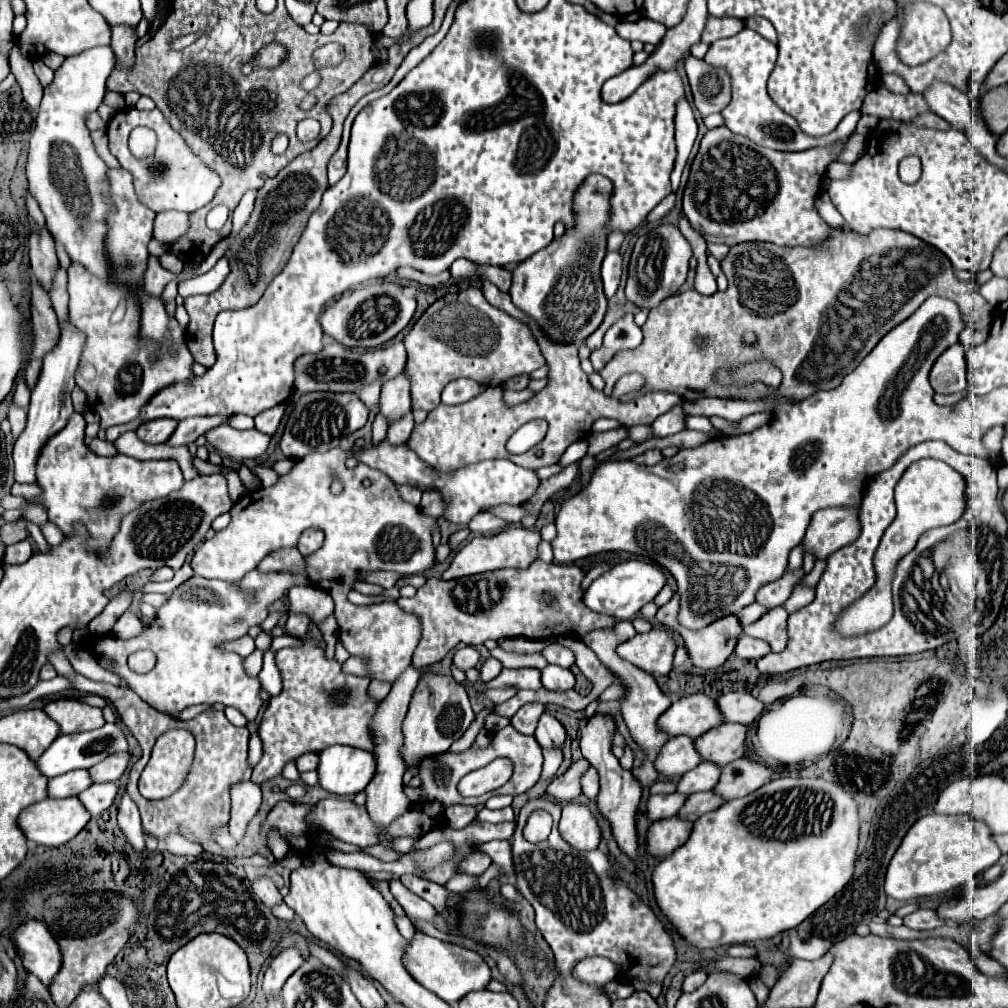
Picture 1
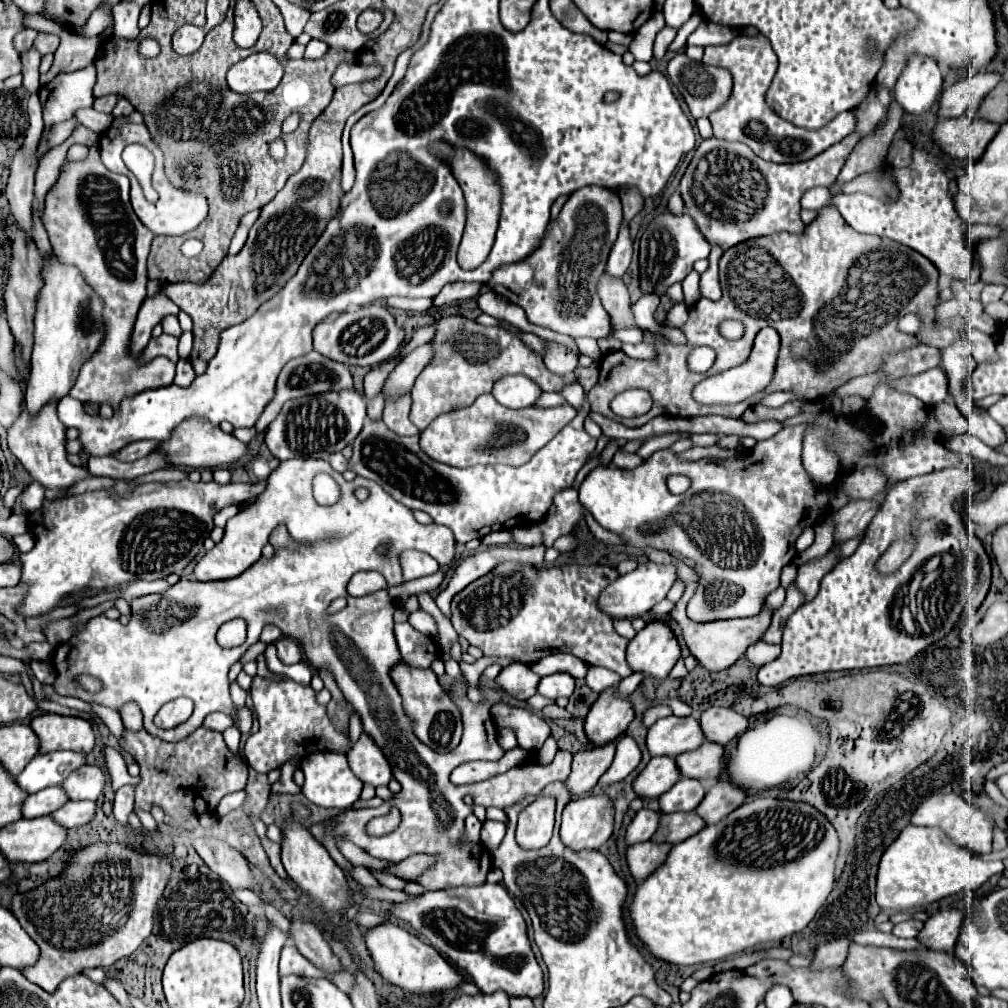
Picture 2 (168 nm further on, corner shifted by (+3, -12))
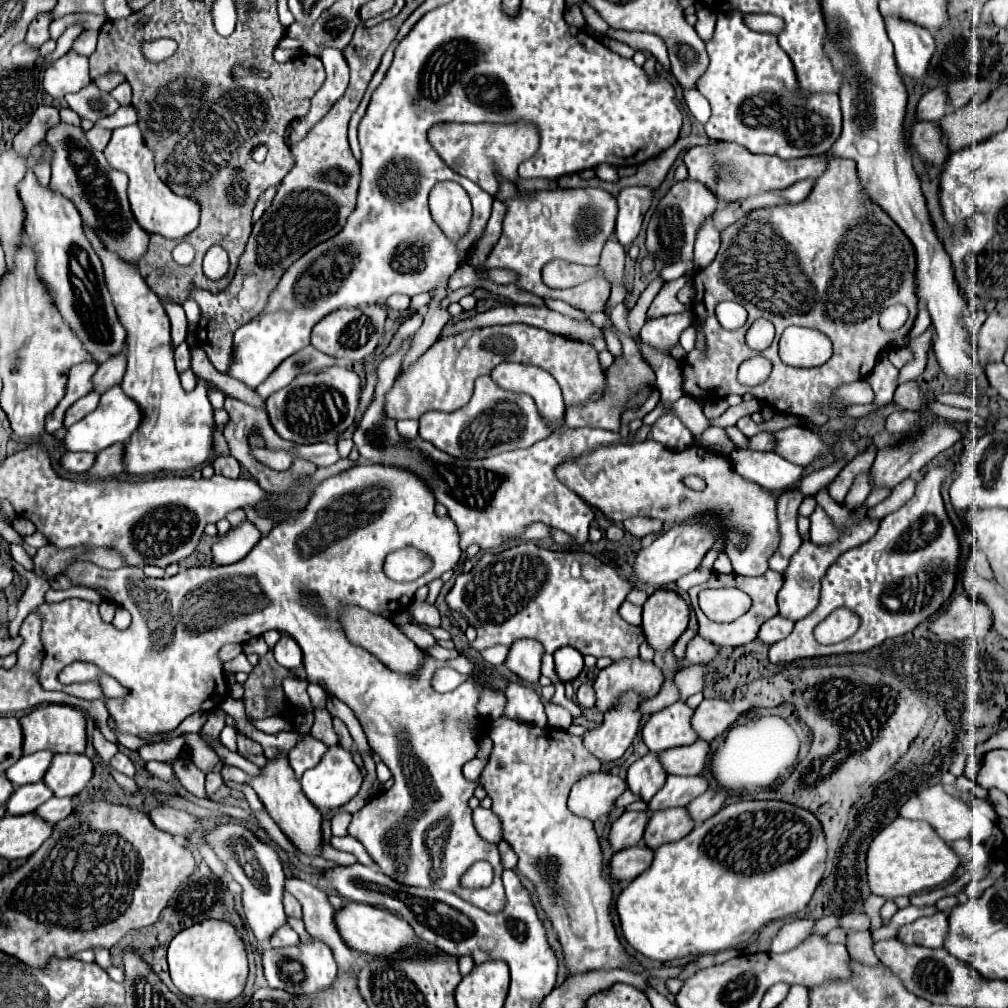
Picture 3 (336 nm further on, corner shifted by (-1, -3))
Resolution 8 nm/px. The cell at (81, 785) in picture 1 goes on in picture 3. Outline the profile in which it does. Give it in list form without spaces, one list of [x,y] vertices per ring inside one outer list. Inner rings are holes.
[[[44,782],[18,786],[14,790],[12,798],[8,800],[8,814],[28,814],[28,812],[34,812],[40,804],[44,804],[52,796],[54,796],[52,790]]]

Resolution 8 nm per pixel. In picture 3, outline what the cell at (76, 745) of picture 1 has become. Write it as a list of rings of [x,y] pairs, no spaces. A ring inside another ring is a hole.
[[[40,750],[36,754],[22,756],[10,770],[6,770],[6,778],[14,786],[40,782],[52,764],[52,758],[54,758],[54,752],[50,750]]]

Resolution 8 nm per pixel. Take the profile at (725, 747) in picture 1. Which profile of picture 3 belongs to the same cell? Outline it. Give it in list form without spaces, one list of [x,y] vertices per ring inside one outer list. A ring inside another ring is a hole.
[[[696,740],[690,746],[664,750],[660,754],[660,762],[668,774],[696,776],[704,772],[708,754],[710,754],[710,744],[706,740]]]

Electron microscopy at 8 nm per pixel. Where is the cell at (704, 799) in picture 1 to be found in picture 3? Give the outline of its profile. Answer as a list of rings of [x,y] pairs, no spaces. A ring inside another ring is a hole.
[[[666,808],[656,810],[646,826],[644,844],[650,848],[658,848],[666,842],[674,842],[684,838],[694,830],[694,820],[686,808]]]

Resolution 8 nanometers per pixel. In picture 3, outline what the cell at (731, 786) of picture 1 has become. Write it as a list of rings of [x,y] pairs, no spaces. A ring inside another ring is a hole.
[[[706,790],[702,796],[694,798],[690,804],[688,804],[688,812],[692,814],[694,822],[696,824],[702,824],[706,822],[708,818],[712,818],[726,802],[728,798],[728,792],[726,790]]]

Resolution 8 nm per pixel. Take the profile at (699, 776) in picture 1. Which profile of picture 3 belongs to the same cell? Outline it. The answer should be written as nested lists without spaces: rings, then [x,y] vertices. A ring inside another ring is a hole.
[[[668,776],[664,788],[648,802],[652,812],[672,806],[688,806],[696,796],[706,792],[708,780],[704,776]]]

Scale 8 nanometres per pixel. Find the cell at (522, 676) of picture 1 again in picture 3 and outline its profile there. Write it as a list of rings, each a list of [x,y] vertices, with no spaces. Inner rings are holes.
[[[524,640],[514,642],[510,646],[506,666],[510,672],[514,672],[522,682],[536,684],[540,678],[540,660],[542,660],[544,648],[538,642]]]

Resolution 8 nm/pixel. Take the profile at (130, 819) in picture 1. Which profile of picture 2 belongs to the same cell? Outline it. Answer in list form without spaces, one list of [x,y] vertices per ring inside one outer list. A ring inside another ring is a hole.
[[[124,785],[116,791],[114,799],[114,817],[126,825],[128,823],[128,813],[134,809],[134,785]]]

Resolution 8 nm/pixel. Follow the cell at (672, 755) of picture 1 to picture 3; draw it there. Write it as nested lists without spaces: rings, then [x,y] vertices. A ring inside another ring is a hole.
[[[648,752],[644,758],[636,760],[630,768],[628,768],[628,788],[634,794],[640,794],[644,802],[650,802],[652,796],[660,790],[660,786],[664,786],[666,782],[666,770],[658,758],[658,754]]]

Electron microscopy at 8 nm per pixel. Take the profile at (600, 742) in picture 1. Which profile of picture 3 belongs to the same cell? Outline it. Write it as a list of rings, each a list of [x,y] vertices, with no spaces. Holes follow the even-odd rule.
[[[636,658],[636,662],[614,662],[600,670],[594,682],[596,708],[606,714],[620,704],[626,692],[636,692],[640,700],[650,700],[660,692],[662,682],[662,672],[654,662],[644,662],[640,658]]]

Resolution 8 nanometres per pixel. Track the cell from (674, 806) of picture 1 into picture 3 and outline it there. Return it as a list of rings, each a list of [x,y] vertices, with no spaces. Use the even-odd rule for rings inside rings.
[[[624,812],[610,830],[610,844],[612,848],[624,850],[628,846],[636,846],[642,842],[644,830],[648,826],[650,812]]]

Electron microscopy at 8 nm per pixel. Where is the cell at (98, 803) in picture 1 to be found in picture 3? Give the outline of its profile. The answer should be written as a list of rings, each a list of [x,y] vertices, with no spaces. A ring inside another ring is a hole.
[[[50,798],[48,802],[44,802],[42,806],[36,808],[36,814],[42,816],[50,824],[56,824],[56,822],[64,820],[72,812],[74,812],[72,798]]]

